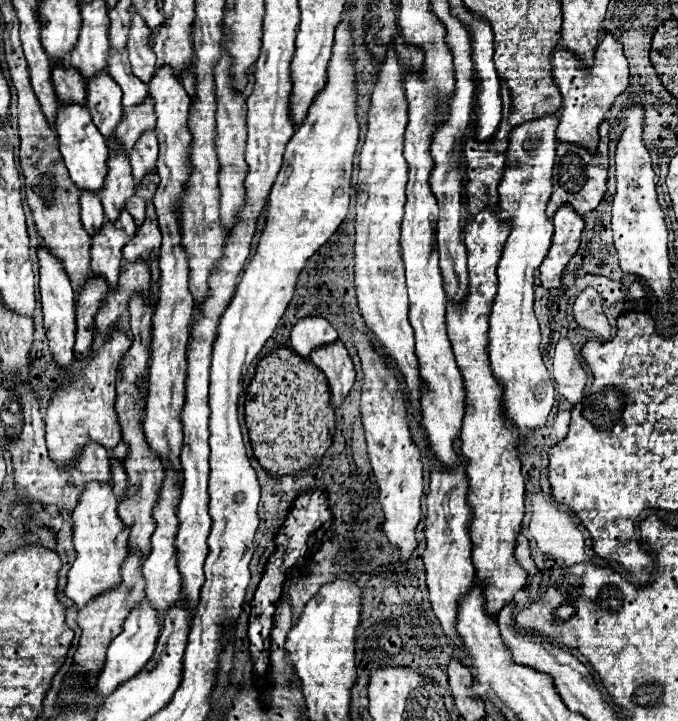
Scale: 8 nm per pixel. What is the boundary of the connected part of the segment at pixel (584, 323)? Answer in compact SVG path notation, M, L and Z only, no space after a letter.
M585 288L577 296L575 306L573 306L573 314L575 314L575 320L577 320L577 324L581 328L595 332L603 340L609 338L611 326L609 326L605 314L603 314L601 298L599 298L599 294L593 288Z

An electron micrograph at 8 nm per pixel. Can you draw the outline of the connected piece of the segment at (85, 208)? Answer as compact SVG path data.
M81 192L79 202L81 202L81 222L87 230L87 234L93 236L105 222L105 212L103 212L101 200L95 192Z

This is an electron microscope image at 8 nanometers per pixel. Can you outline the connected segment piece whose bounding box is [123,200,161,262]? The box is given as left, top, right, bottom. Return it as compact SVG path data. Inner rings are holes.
M149 200L147 202L147 212L145 212L145 222L137 228L135 238L131 238L123 248L125 262L149 260L151 254L157 254L159 246L161 246L161 232L159 232L155 208L153 208L153 204Z

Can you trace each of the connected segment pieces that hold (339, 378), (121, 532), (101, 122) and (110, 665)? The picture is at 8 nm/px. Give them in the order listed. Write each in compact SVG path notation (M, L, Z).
M341 340L319 346L309 354L309 360L325 372L331 388L331 402L339 406L355 382L355 368Z
M87 482L73 510L73 544L77 558L67 574L65 594L81 608L97 594L121 582L121 564L127 558L129 528L117 516L119 498L113 494L111 482Z
M97 72L97 76L91 76L87 80L85 106L89 108L93 124L99 128L99 132L105 138L113 136L117 122L123 116L123 108L121 108L121 88L107 72Z
M143 598L139 604L133 606L133 610L129 612L127 620L123 622L123 632L111 642L109 650L107 650L107 662L105 662L105 668L103 672L99 674L99 680L97 680L97 692L107 698L113 690L117 690L119 684L123 684L125 680L129 680L131 676L135 676L143 664L149 662L149 658L153 656L155 652L155 644L157 644L157 638L159 638L159 632L161 632L161 622L159 622L159 614L157 610L149 604L147 598Z

